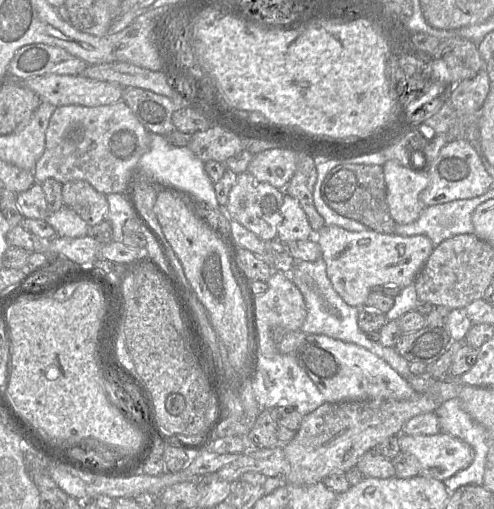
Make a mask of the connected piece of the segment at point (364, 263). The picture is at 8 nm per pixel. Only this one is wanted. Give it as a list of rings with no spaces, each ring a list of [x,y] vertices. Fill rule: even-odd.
[[[325,225],[318,232],[312,231],[308,240],[318,243],[334,290],[346,304],[356,308],[364,306],[375,286],[406,287],[414,283],[434,249],[432,241],[425,235],[382,234],[370,229],[352,232],[335,225]]]

